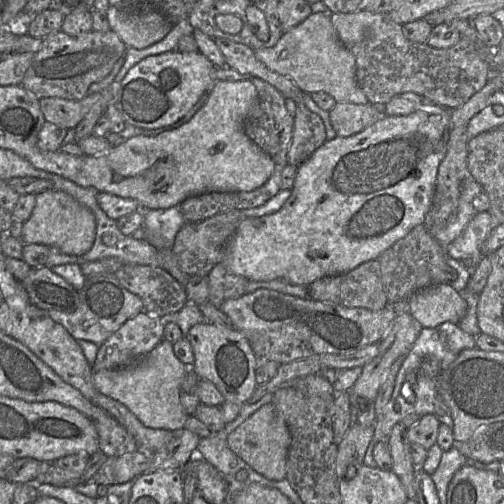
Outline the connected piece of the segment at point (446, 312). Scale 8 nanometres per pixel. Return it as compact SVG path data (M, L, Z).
M449 284L433 285L408 299L408 312L423 328L449 321L458 325L467 312L467 303Z

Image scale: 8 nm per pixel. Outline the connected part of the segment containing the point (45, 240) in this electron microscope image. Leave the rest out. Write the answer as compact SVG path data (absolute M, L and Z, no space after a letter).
M55 189L35 195L35 206L30 217L22 223L23 244L42 244L67 255L80 256L88 252L95 241L94 214L71 195Z

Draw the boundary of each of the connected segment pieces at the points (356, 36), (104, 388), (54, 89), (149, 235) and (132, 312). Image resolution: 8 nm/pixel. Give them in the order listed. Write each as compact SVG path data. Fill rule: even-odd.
M367 10L354 13L332 13L331 21L341 43L354 55L356 60L356 81L366 95L368 103L384 106L393 97L403 93L416 93L446 109L453 110L465 104L479 92L490 78L490 66L478 54L468 38L461 37L454 46L436 49L427 43L415 43L403 34L403 26L391 21L387 14Z
M163 339L132 365L94 371L92 381L100 393L125 405L144 426L176 431L184 428L189 416L180 402L180 387L187 371L175 355L173 344Z
M91 30L78 36L70 36L62 31L53 32L43 38L40 49L34 53L21 86L38 99L60 97L80 100L87 95L93 83L102 80L111 72L126 49L118 34L111 30L106 32Z
M180 206L142 212L145 240L157 250L172 249L177 232L185 224Z
M114 274L88 278L78 295L79 304L75 311L47 311L48 317L62 325L76 341L89 341L99 346L123 323L144 310L140 297L123 288Z

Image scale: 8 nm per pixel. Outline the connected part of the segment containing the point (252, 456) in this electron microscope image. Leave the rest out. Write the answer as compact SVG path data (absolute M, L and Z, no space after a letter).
M272 401L263 405L233 430L228 435L227 444L237 456L267 479L283 480L286 478L286 463L291 444L291 434L286 421L278 413Z

